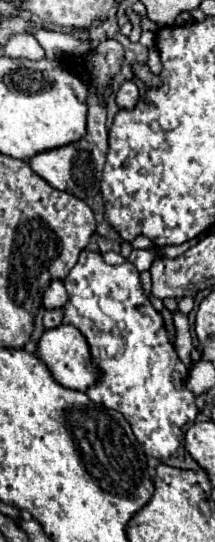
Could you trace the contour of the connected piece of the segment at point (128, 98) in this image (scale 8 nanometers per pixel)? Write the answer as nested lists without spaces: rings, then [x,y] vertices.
[[[126,80],[116,94],[116,104],[118,104],[118,108],[132,108],[136,104],[138,96],[140,96],[138,86],[132,80]]]

